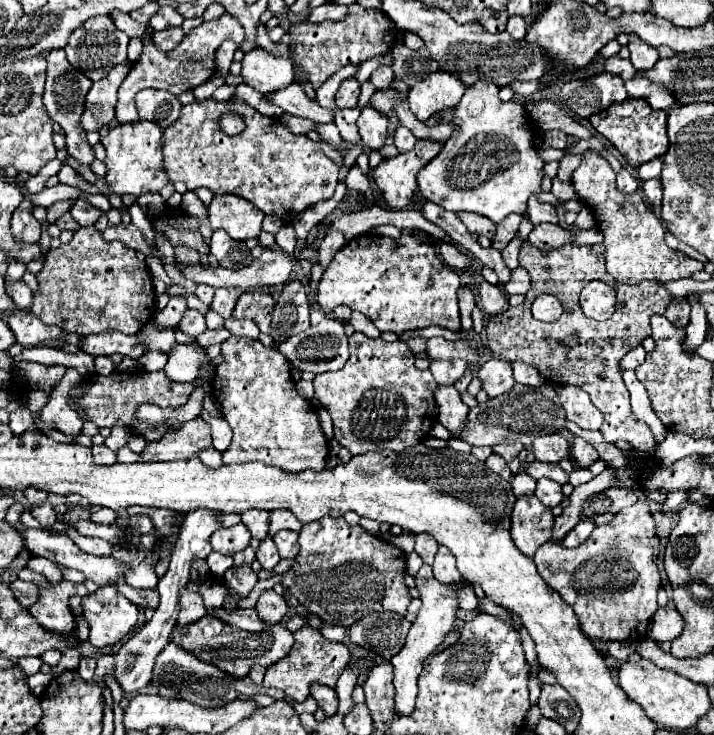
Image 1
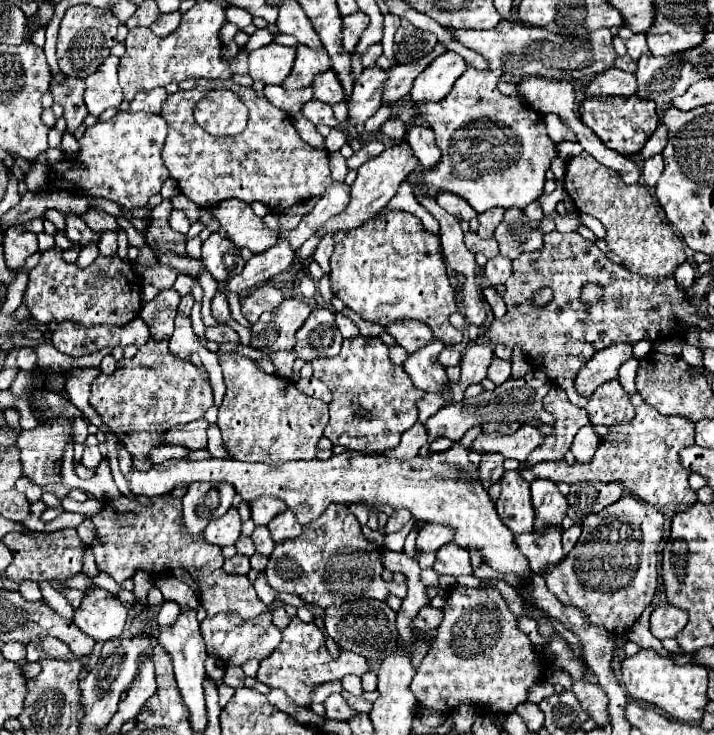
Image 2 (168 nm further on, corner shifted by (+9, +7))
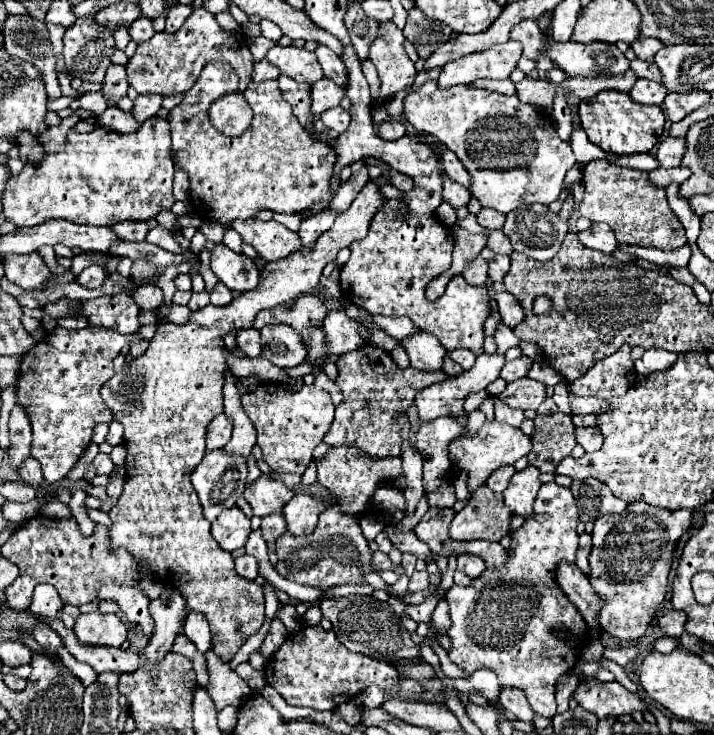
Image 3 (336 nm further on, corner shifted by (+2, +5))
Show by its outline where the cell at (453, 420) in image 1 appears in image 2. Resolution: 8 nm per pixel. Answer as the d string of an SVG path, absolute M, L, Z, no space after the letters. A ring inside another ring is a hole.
M433 339L427 343L427 347L421 347L419 351L411 353L407 361L403 363L403 369L415 383L415 387L423 391L441 391L447 383L445 367L439 363L439 353L445 345L439 339Z

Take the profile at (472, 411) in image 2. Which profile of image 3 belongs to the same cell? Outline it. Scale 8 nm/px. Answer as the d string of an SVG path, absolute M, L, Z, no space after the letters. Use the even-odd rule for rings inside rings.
M438 417L418 431L416 447L424 459L424 489L434 491L450 479L452 463L448 445L462 435L462 423L456 417Z

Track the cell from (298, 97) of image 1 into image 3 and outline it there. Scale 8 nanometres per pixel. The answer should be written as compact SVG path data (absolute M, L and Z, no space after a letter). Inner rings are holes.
M334 107L334 109L328 109L320 115L320 121L324 123L326 129L334 129L338 135L342 135L346 129L348 129L348 123L350 123L350 115L348 111L344 111L342 107Z

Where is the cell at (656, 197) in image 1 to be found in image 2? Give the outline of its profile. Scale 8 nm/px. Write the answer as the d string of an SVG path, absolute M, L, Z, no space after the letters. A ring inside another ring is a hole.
M653 155L653 159L647 159L645 161L645 165L643 165L643 181L645 181L645 185L649 185L649 187L655 187L655 183L659 181L659 177L661 177L661 173L663 173L663 157L661 155Z

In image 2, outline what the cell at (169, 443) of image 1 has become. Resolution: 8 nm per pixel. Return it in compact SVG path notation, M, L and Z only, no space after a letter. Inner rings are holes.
M204 418L191 421L187 425L175 427L173 431L167 431L165 443L167 445L185 445L187 449L205 449L207 447L207 427L209 423Z

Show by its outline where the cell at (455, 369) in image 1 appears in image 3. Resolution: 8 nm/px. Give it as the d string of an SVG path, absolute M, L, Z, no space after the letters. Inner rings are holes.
M454 349L454 351L450 353L450 357L452 357L458 365L462 365L462 369L470 369L470 367L474 365L474 359L476 359L476 355L470 353L470 351L466 351L466 349Z

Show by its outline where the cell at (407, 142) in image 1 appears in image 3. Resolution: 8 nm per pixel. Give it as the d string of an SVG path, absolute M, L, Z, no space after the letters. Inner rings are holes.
M388 119L388 121L384 121L384 123L380 125L378 135L380 135L382 139L386 139L386 141L396 141L396 139L404 137L404 125L402 125L402 121L398 121L398 119Z

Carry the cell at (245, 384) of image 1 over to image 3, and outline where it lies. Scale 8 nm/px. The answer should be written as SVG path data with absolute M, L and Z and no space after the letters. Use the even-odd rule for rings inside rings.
M260 383L250 393L248 389L242 391L240 401L256 429L256 443L270 469L278 473L304 473L312 461L314 449L322 443L334 421L334 403L330 395L312 385L304 385L300 391L288 391L274 383Z

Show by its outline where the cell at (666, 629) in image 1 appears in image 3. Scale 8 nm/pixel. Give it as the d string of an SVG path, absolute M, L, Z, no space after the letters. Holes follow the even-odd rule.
M670 611L670 613L666 613L666 615L662 615L662 617L658 619L658 625L660 625L660 629L662 629L668 637L678 639L678 637L684 633L686 613L684 613L684 611Z

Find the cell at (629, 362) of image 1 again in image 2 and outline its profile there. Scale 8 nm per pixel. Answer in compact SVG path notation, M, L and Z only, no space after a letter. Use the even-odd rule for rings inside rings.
M615 343L611 347L605 347L603 351L595 353L589 363L585 363L577 377L575 377L575 389L583 397L591 397L595 389L607 381L617 379L617 371L623 361L631 359L631 345L627 343Z

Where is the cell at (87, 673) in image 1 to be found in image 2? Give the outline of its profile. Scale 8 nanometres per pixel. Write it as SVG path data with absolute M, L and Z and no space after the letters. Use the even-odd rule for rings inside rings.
M43 637L39 641L39 646L43 649L50 657L56 659L63 659L70 653L69 647L54 637Z

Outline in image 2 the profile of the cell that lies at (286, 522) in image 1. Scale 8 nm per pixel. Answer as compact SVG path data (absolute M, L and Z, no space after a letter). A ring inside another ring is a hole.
M275 497L253 499L249 503L249 507L251 507L251 519L255 521L255 525L267 525L275 515L279 515L283 509L287 509L287 505Z

